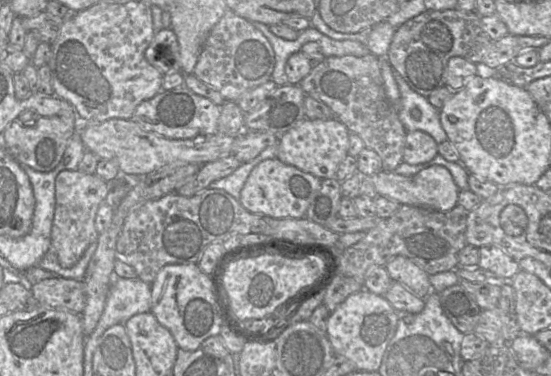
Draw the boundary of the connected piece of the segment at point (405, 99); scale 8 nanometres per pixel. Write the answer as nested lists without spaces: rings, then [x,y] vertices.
[[[394,74],[400,93],[399,120],[407,131],[422,131],[432,136],[437,143],[447,141],[439,109],[433,106],[427,97],[412,90],[405,80]]]

